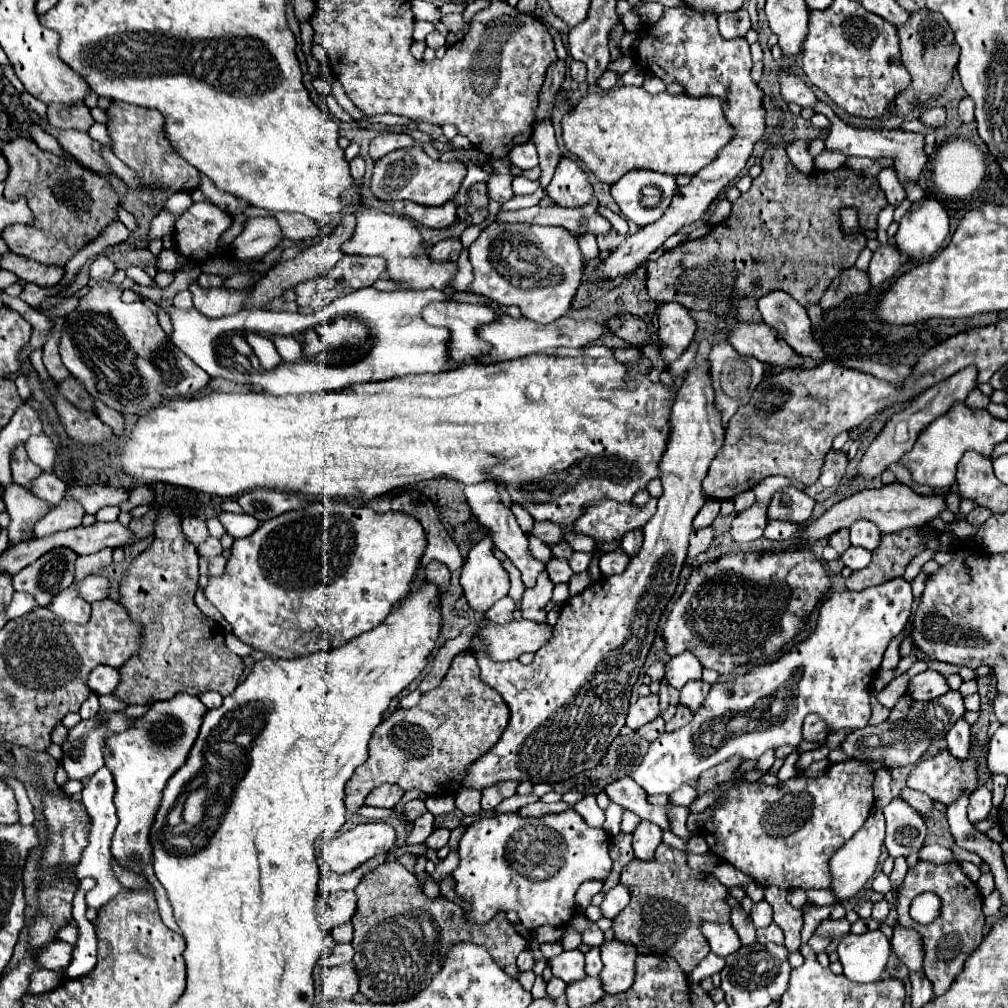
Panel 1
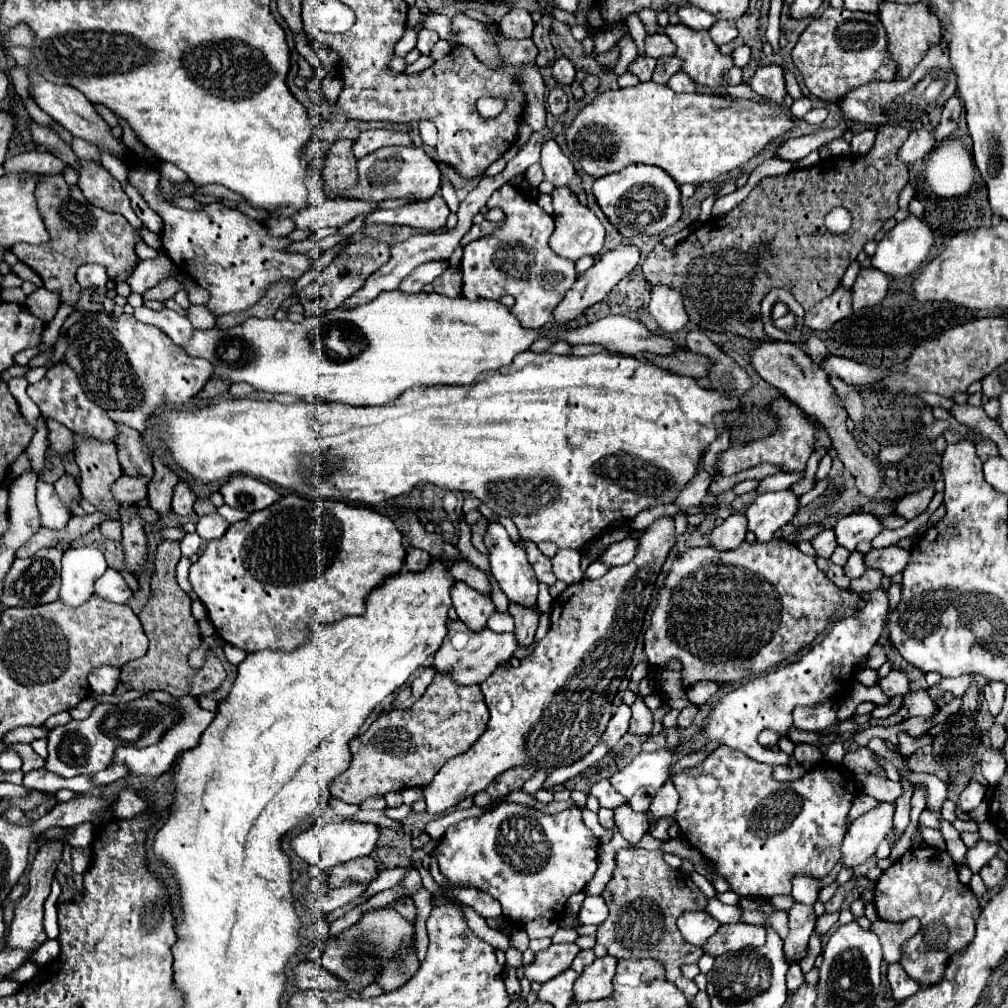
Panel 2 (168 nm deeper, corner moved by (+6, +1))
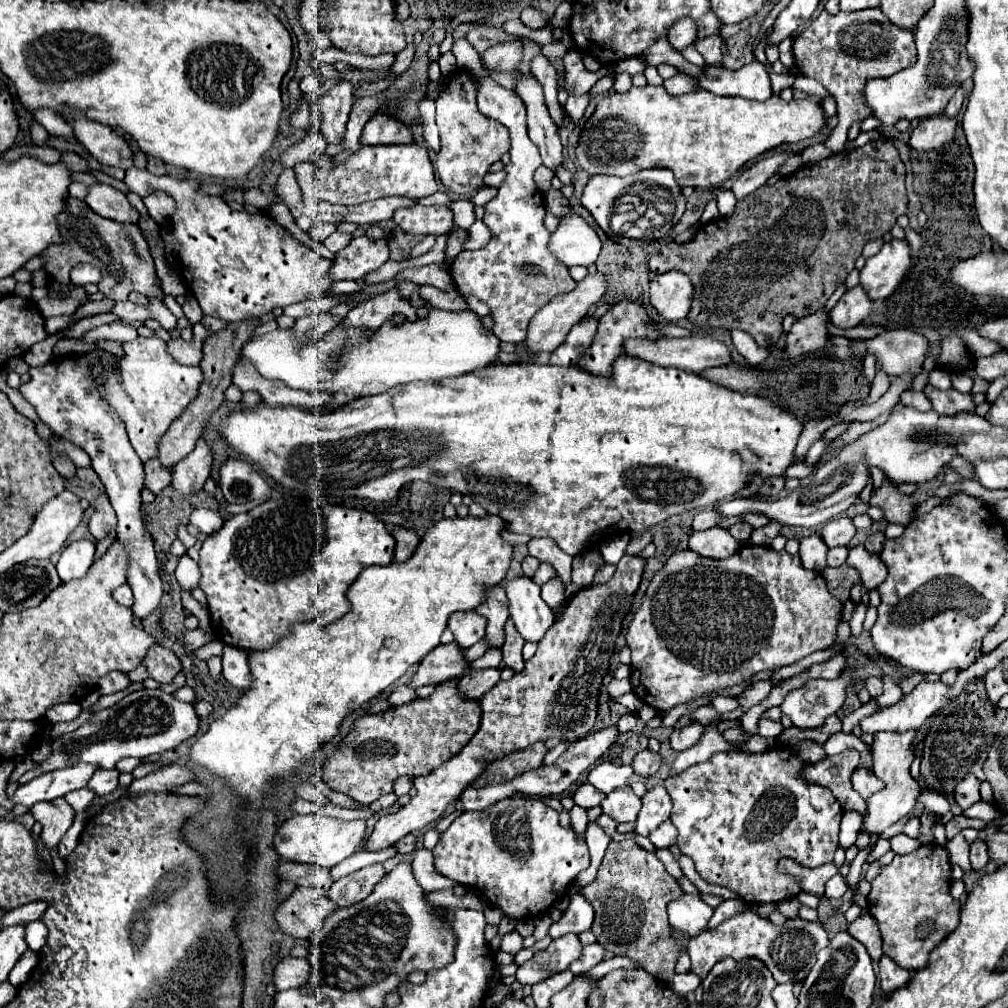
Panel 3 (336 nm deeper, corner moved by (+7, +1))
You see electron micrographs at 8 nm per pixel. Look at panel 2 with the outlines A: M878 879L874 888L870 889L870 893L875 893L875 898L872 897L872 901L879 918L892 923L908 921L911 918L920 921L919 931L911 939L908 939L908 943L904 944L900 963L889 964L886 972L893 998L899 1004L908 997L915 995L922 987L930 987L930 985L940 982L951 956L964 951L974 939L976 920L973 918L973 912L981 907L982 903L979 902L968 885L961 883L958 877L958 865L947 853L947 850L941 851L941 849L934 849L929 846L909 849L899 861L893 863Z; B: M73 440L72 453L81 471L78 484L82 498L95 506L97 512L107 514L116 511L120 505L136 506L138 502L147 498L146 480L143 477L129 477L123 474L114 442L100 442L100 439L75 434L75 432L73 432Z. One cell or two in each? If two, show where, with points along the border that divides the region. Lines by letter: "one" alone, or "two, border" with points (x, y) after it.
A: two, border (900, 963), (903, 969), (922, 986)
B: two, border (124, 474), (109, 488), (111, 497), (119, 506)

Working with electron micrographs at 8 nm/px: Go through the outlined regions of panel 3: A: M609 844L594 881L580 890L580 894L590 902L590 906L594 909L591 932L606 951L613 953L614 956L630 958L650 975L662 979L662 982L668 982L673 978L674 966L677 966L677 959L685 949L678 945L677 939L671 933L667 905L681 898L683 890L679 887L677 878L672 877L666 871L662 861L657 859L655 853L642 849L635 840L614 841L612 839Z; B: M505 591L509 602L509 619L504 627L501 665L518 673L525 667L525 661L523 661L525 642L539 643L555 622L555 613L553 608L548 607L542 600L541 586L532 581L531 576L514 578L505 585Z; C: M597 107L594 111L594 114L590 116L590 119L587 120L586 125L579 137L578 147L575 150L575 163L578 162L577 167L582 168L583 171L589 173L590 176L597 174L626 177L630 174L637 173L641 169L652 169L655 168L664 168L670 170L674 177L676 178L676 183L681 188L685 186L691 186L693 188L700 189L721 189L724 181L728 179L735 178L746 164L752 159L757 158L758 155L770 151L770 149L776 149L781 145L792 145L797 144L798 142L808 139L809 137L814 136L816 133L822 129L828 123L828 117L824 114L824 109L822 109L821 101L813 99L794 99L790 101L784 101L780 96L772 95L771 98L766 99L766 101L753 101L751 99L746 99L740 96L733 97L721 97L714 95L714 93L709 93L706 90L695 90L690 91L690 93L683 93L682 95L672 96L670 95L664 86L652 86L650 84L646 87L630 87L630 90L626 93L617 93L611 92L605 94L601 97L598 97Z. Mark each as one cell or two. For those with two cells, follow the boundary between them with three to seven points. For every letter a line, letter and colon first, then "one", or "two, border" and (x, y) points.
A: one
B: two, border (509, 619), (513, 622), (513, 627), (524, 642)
C: one

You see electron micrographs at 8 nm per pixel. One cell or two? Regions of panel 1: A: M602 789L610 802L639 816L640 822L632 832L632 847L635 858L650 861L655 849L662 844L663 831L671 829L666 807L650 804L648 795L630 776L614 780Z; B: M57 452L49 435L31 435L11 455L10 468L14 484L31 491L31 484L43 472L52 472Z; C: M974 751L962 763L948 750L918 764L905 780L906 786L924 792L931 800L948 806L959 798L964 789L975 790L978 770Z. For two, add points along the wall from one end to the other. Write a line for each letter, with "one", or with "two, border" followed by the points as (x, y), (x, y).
A: two, border (640, 819), (649, 819), (662, 831)
B: two, border (24, 445), (23, 447), (28, 458), (43, 471)
C: one

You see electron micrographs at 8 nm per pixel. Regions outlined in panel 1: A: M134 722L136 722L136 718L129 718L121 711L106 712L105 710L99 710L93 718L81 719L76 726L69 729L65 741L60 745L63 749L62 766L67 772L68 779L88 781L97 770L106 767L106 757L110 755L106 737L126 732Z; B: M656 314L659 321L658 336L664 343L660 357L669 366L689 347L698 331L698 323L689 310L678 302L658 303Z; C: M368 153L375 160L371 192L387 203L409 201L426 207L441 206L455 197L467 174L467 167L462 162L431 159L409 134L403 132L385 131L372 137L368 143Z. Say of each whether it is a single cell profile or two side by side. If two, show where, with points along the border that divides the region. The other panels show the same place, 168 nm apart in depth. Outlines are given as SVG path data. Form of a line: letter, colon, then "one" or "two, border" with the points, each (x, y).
A: one
B: one
C: two, border (415, 145), (389, 151), (375, 161)

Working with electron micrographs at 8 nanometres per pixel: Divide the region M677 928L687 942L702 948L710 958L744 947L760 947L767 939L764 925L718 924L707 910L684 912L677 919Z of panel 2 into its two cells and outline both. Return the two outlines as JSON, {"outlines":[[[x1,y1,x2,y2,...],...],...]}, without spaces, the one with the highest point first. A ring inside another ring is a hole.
{"outlines":[[[687,911,677,919,677,928,687,942,703,948,707,940,715,935,720,924,706,911]],[[749,923,720,924,719,929,707,940,702,951,705,956,717,958,729,951,740,951,744,947,760,947,766,943,767,929,764,925]]]}

